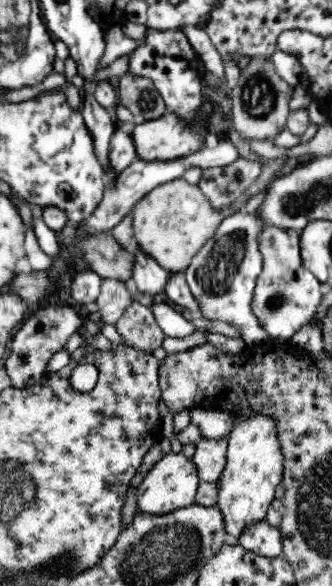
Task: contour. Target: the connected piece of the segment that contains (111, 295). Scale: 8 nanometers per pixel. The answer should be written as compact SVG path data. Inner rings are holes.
M105 278L102 280L100 294L96 299L99 306L96 318L105 324L116 324L132 301L131 293L125 288L124 282Z

